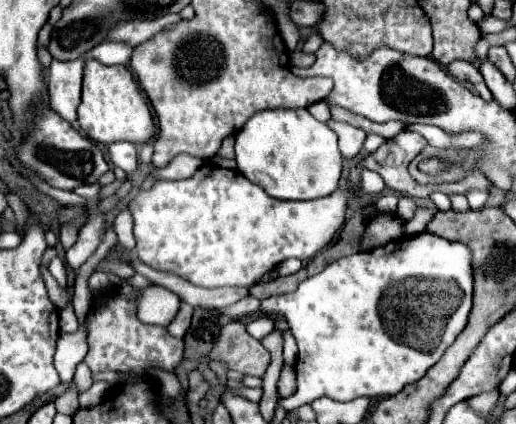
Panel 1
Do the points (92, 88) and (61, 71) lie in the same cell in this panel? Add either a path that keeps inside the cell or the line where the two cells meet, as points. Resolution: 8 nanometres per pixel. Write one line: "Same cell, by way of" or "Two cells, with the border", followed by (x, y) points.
Two cells, with the border (77, 120), (77, 109), (81, 102), (85, 61)

